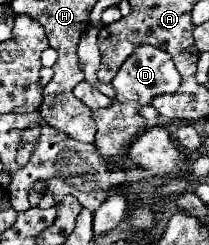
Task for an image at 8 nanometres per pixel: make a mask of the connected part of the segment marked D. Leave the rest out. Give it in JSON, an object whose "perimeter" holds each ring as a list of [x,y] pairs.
{"perimeter":[[[139,46],[137,52],[133,52],[133,56],[129,56],[129,60],[125,60],[125,64],[121,66],[121,70],[117,72],[117,76],[111,84],[117,90],[117,98],[113,100],[111,108],[93,112],[93,120],[97,124],[95,146],[109,164],[121,166],[123,152],[145,130],[145,118],[139,116],[139,110],[145,104],[149,104],[157,94],[177,92],[177,88],[181,84],[181,76],[169,54],[165,54],[163,50],[153,48],[153,46]]]}

